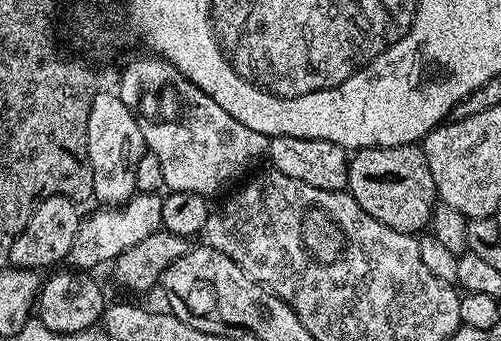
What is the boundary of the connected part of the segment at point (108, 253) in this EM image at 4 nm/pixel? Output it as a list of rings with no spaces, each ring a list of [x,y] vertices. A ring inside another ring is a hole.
[[[134,194],[127,203],[107,205],[103,211],[95,211],[84,218],[79,224],[79,232],[73,241],[73,249],[69,256],[69,263],[75,269],[95,269],[102,263],[110,264],[125,249],[133,249],[133,245],[141,245],[149,233],[160,230],[162,198],[159,195]]]

